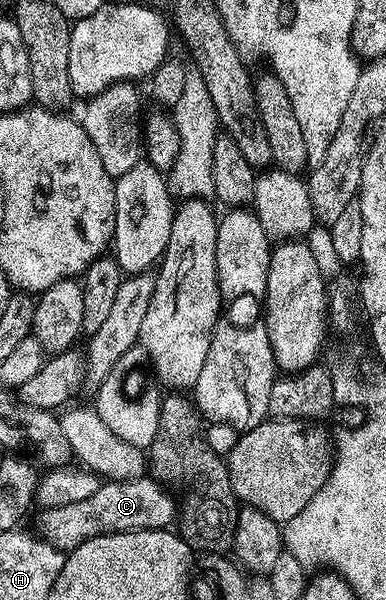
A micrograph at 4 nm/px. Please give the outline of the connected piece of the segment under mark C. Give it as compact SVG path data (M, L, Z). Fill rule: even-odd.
M155 478L114 479L101 482L97 492L82 501L46 508L39 515L39 534L67 553L82 545L82 541L90 541L90 537L115 531L163 531L171 528L178 519L178 503L173 492Z

